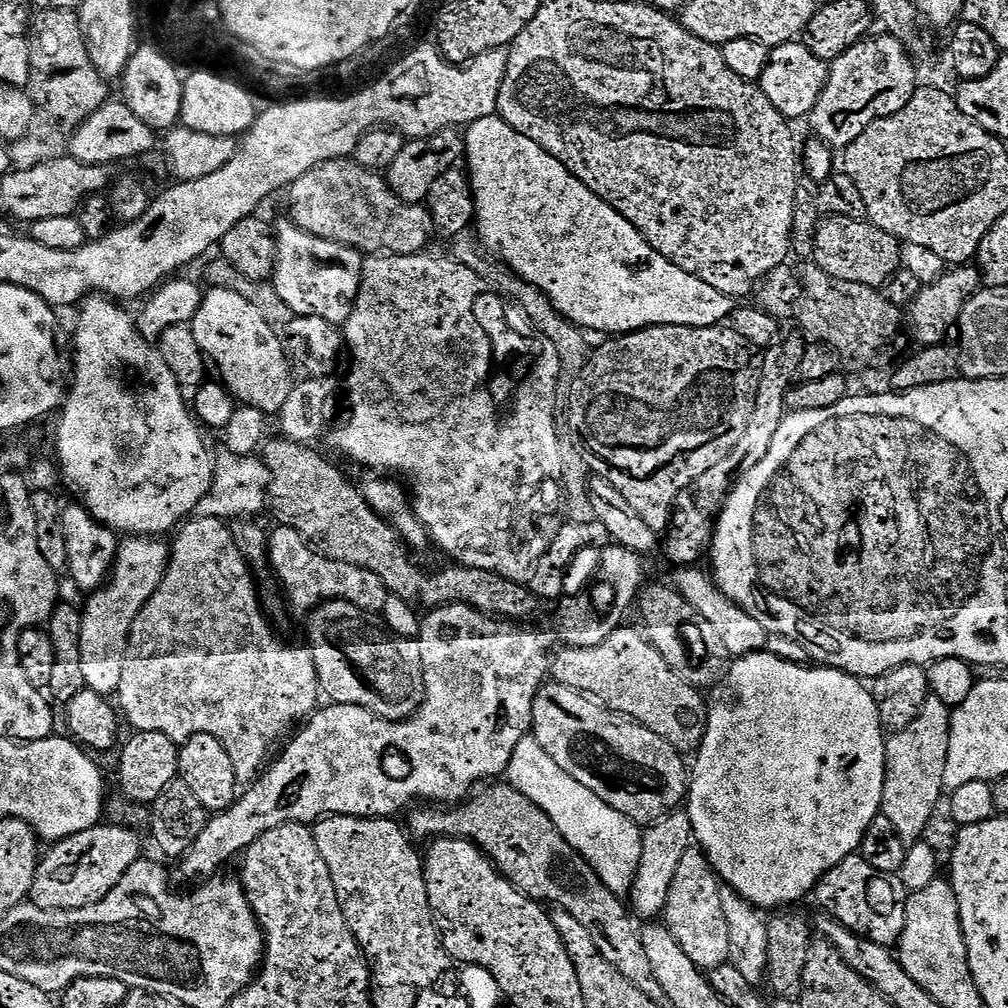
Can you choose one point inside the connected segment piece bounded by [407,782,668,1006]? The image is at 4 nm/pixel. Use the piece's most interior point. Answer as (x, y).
(518, 837)

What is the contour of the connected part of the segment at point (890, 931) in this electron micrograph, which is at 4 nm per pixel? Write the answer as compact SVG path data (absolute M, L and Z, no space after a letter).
M859 854L848 856L837 868L832 869L818 892L833 920L854 934L885 946L895 945L904 933L909 895L899 875L874 870L874 866L867 864Z

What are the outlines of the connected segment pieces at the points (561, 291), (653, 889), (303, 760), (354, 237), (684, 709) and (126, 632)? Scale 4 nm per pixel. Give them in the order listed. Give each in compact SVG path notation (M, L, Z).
M499 115L480 118L473 124L469 124L463 133L463 137L466 163L468 162L466 172L470 177L475 200L474 228L478 233L479 243L483 247L485 244L486 247L484 248L493 257L503 261L510 271L515 272L526 282L532 283L538 290L544 291L561 315L572 321L579 329L587 330L589 333L623 334L637 332L643 328L654 328L657 324L690 326L691 328L715 328L723 325L731 317L734 311L733 297L714 290L714 286L706 286L706 282L702 282L702 278L674 266L674 262L670 262L662 254L658 254L658 250L654 250L654 246L650 246L650 242L646 242L643 234L629 220L622 218L622 214L618 214L618 210L614 210L614 206L610 206L602 198L598 198L598 194L594 194L582 181L574 178L574 174L570 174L570 170L566 170L566 166L562 166L562 162L558 162L558 158L554 158L545 148L538 146L538 142L530 142L530 138L518 134L518 130L514 130L506 121L501 120Z
M676 810L666 815L651 825L643 833L643 838L642 854L630 891L630 908L641 921L652 922L663 917L664 907L670 898L670 886L674 882L674 874L678 874L678 866L682 862L682 854L686 854L686 850L694 844L692 823L687 811Z
M330 704L328 708L321 707L316 713L309 717L309 720L303 725L304 730L287 746L282 756L257 779L256 783L251 785L239 797L235 804L227 810L213 815L202 832L198 842L194 844L191 850L183 859L179 861L180 868L188 876L200 876L199 878L211 878L221 871L220 868L228 860L232 859L236 854L241 855L247 851L257 838L262 834L268 833L278 826L286 824L306 824L311 825L322 820L326 816L346 816L346 817L366 817L368 819L375 818L396 818L399 812L411 809L417 802L424 802L424 792L412 792L412 788L416 788L416 784L420 784L420 780L384 780L384 776L388 776L388 772L392 772L392 776L396 776L396 772L404 772L404 744L400 744L400 740L396 740L396 736L400 736L400 732L396 732L396 728L404 728L404 720L383 720L380 716L375 716L372 711L366 710L364 707L354 706L353 704Z
M345 158L331 160L306 170L298 182L287 189L288 212L295 224L318 238L333 240L358 249L362 254L391 254L393 256L414 256L425 251L428 239L434 236L432 216L421 204L405 204L392 192L387 179L381 173L371 172L358 166L355 160Z
M628 627L617 628L598 646L563 647L550 664L553 681L578 689L612 712L646 726L684 756L698 752L708 725L705 695L677 674L641 631Z
M135 534L129 535L127 538L121 539L119 541L118 547L116 549L116 562L112 566L112 571L104 585L103 588L97 588L95 592L91 593L87 597L88 605L82 608L83 616L81 618L81 636L80 636L80 652L81 652L81 666L82 674L84 675L84 682L86 688L90 691L96 691L99 695L105 697L111 697L113 694L119 693L120 683L122 682L122 666L124 665L124 659L128 653L128 636L132 633L132 627L134 622L138 618L138 614L144 608L145 602L150 599L150 597L155 594L158 590L158 586L162 582L162 578L168 573L168 562L170 559L170 548L166 543L163 544L163 539L157 538L155 536L138 536Z

